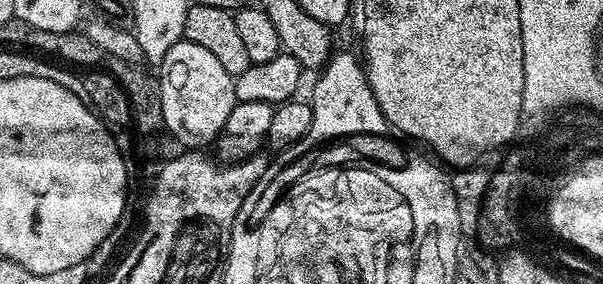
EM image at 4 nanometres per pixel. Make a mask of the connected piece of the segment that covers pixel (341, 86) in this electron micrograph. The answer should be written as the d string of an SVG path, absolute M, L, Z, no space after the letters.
M335 50L325 67L317 72L318 79L313 80L314 92L310 99L310 108L312 109L312 126L308 133L300 141L292 145L281 148L277 152L278 163L282 167L290 167L297 159L305 160L309 153L306 147L313 152L315 149L329 144L330 136L332 141L345 140L342 131L351 135L363 135L372 133L373 135L383 134L387 130L388 124L376 97L370 88L370 82L366 80L366 72L363 64L350 51Z

